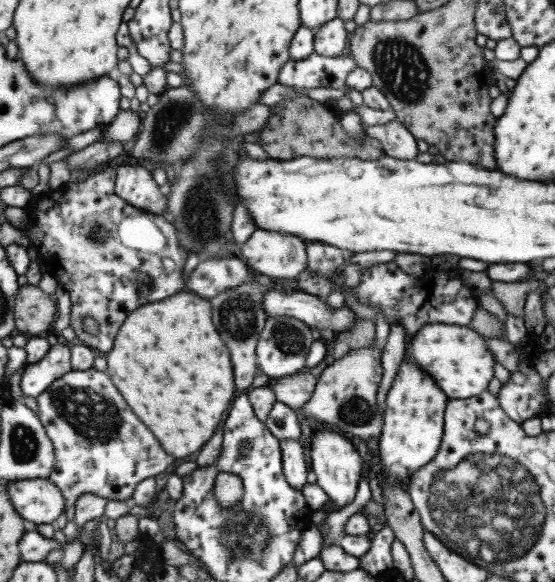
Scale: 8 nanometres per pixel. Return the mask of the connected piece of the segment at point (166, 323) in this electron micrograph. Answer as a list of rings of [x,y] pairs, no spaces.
[[[182,290],[180,294],[174,294],[174,298],[166,298],[166,302],[154,302],[142,306],[142,310],[134,310],[125,324],[114,349],[107,354],[107,373],[118,382],[118,388],[130,406],[134,406],[134,412],[142,422],[162,438],[162,446],[166,446],[168,454],[186,458],[201,451],[214,436],[236,396],[230,350],[224,346],[212,322],[212,304],[196,294],[188,294],[188,290]]]

